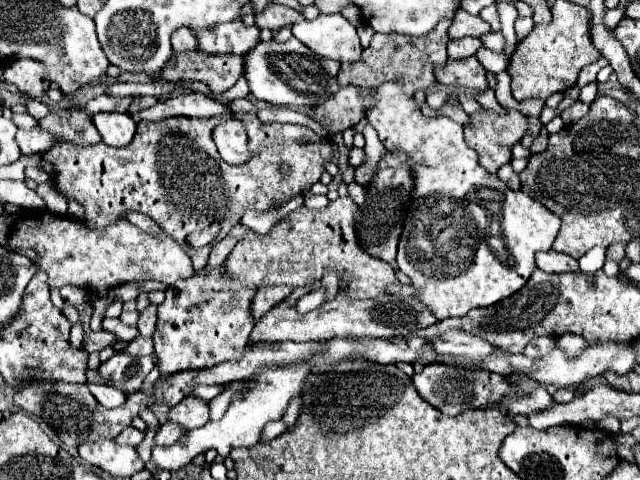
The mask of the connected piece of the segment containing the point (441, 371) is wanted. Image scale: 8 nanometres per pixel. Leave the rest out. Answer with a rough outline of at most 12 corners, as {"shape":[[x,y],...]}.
{"shape":[[424,366],[412,382],[448,416],[494,406],[510,378],[462,366]]}

